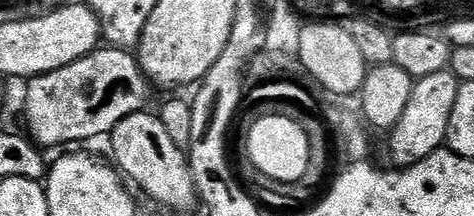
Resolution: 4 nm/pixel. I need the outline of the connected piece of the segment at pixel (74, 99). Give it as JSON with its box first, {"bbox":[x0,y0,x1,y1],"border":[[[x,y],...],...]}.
{"bbox":[25,46,151,149],"border":[[[110,46],[92,51],[71,65],[63,65],[63,69],[34,75],[26,87],[29,87],[25,91],[27,134],[42,149],[108,136],[119,121],[146,110],[145,98],[151,92],[136,58],[128,50]]]}

